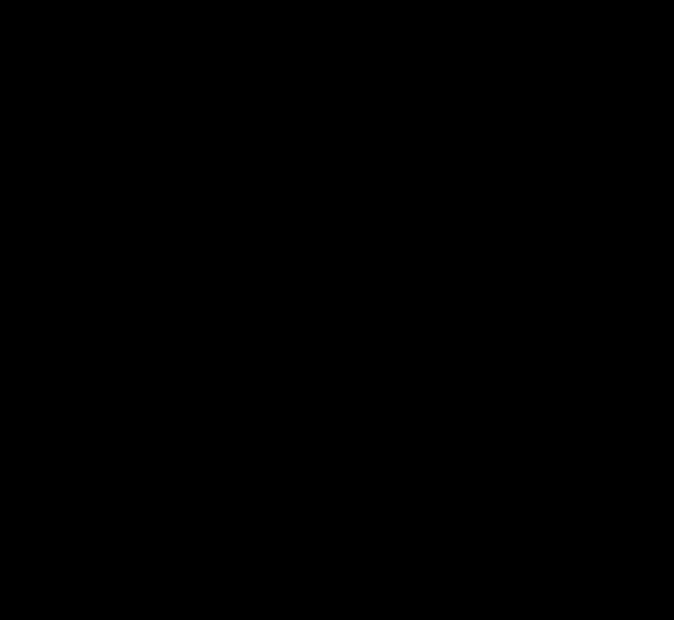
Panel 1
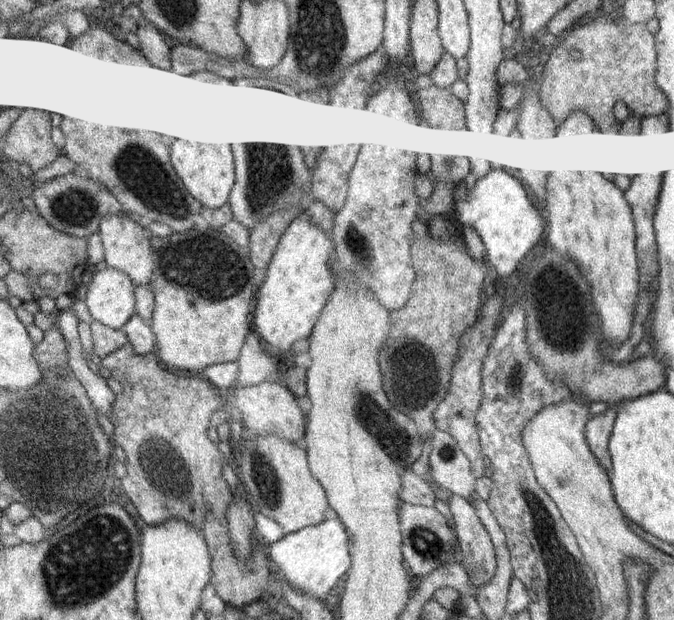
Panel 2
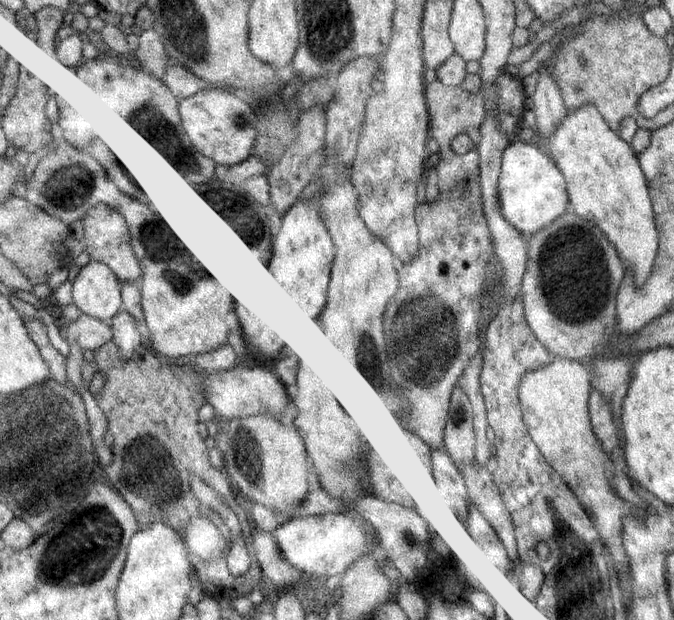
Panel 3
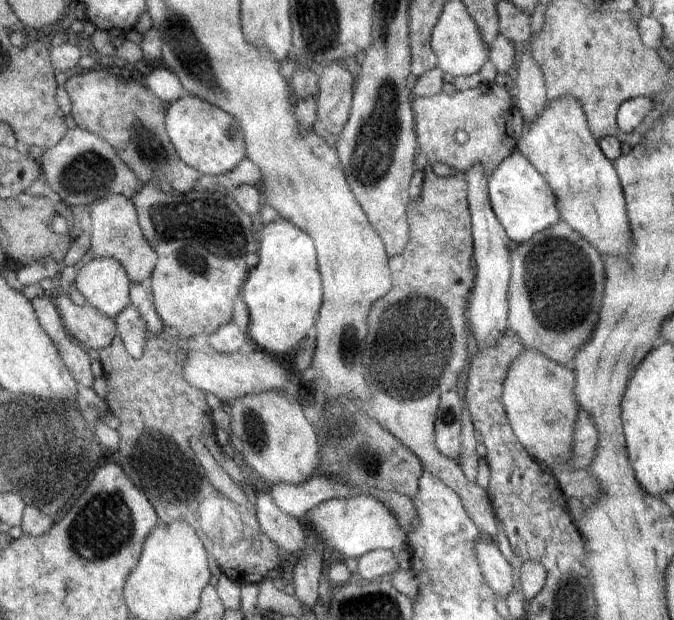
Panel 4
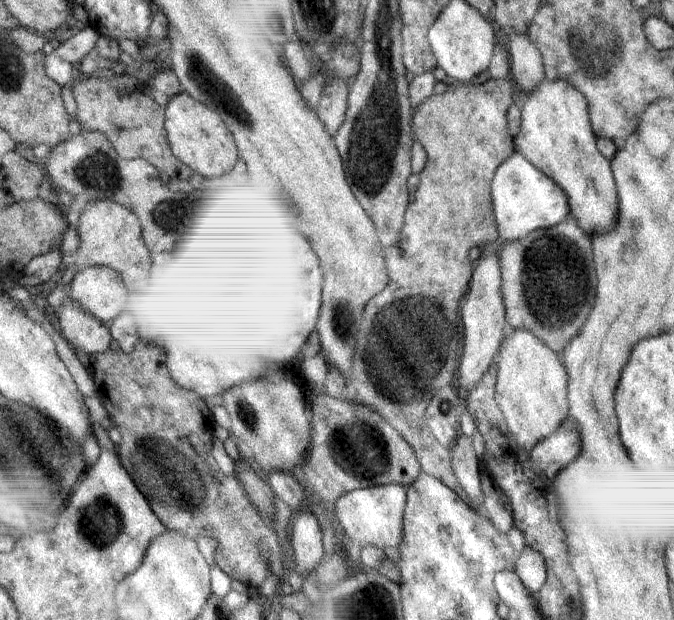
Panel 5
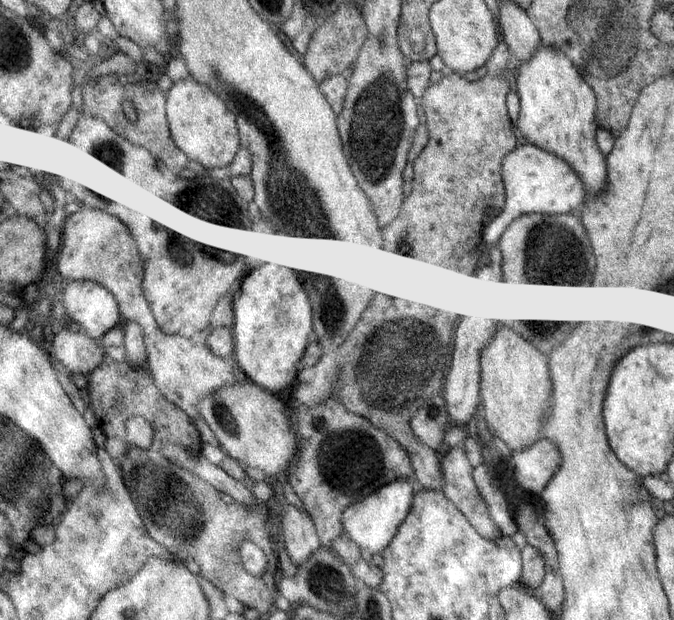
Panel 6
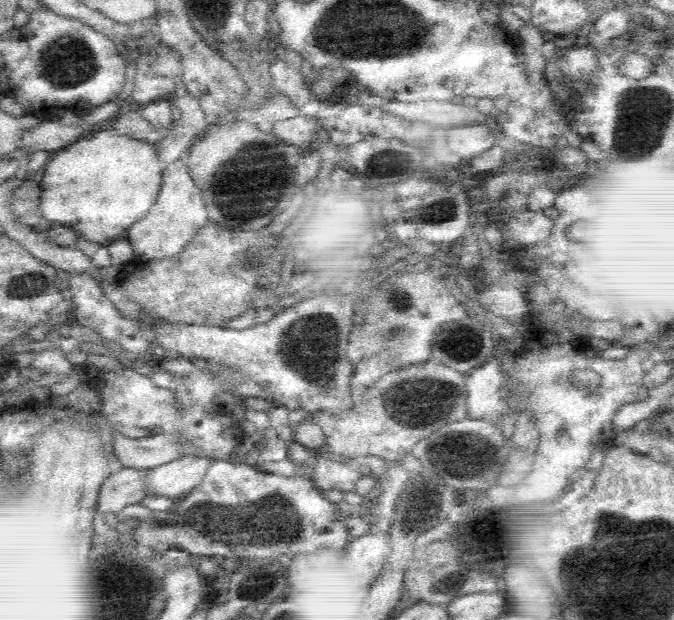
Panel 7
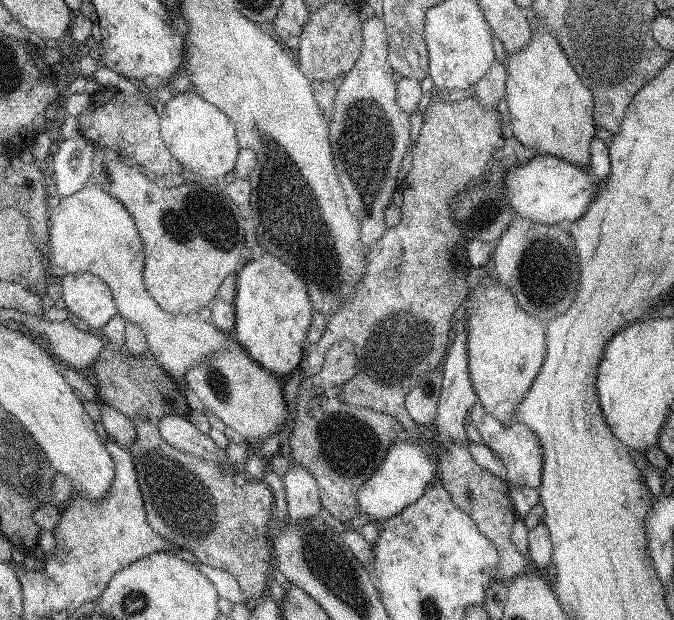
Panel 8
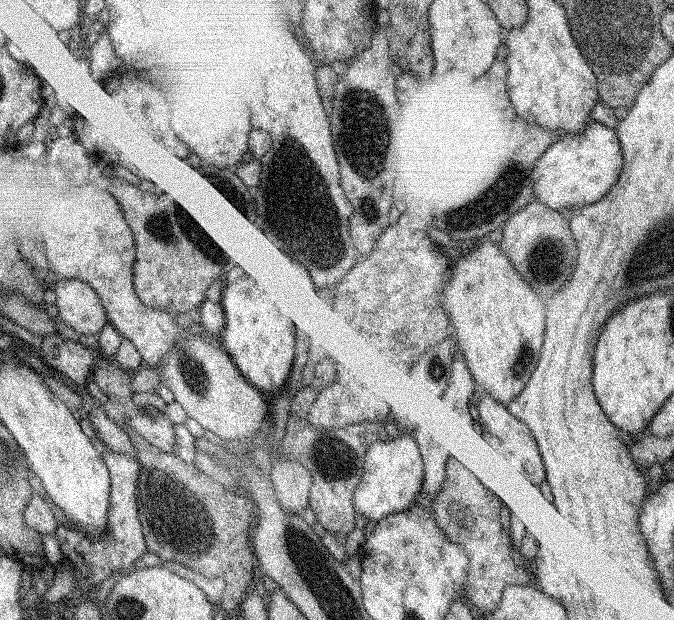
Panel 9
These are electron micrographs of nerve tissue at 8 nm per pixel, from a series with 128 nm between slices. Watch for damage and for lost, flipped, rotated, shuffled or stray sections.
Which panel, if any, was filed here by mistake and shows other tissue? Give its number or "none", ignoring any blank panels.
7

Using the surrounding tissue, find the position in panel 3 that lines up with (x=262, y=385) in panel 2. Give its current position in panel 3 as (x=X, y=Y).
(x=253, y=377)

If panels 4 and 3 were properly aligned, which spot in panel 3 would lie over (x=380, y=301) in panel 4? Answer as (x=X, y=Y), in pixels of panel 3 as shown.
(x=388, y=294)

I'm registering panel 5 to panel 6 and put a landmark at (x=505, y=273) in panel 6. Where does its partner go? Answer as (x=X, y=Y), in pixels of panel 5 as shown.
(x=501, y=290)

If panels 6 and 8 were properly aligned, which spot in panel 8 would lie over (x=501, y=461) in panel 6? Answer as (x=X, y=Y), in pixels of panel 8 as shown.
(x=504, y=448)

